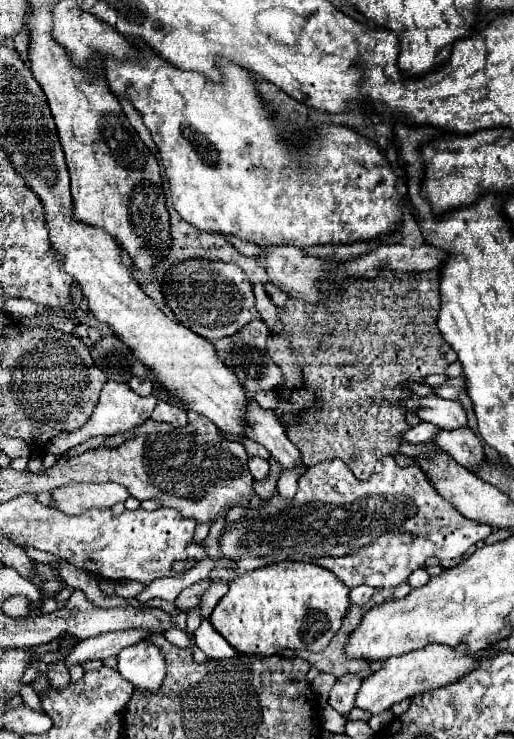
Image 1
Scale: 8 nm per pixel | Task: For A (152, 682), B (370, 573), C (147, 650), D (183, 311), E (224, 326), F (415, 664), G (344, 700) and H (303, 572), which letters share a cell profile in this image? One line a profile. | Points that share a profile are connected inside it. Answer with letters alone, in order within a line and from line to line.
A C
B
D E
F
G
H

